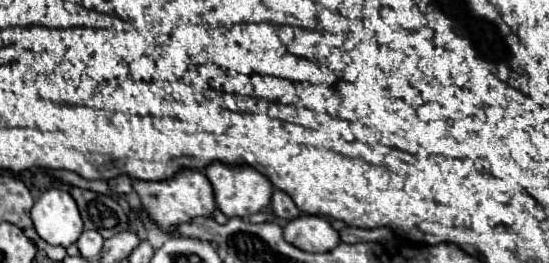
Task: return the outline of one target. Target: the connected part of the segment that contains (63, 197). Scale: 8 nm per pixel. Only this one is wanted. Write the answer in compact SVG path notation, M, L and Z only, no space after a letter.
M48 189L32 207L36 233L50 245L68 247L78 241L84 223L74 197L64 189Z

